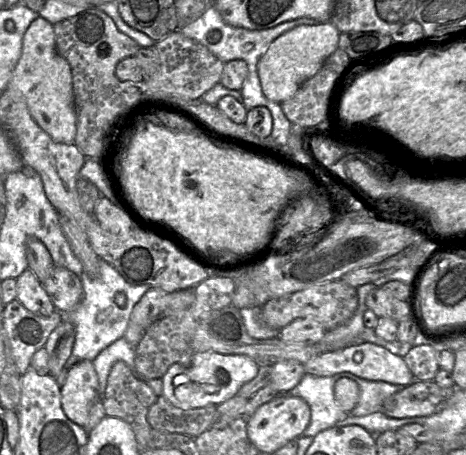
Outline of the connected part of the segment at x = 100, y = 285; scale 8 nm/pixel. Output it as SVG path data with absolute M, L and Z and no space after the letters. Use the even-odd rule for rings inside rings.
M103 259L99 262L98 275L88 276L82 272L80 278L83 287L83 298L75 309L64 315L64 319L72 322L76 329L75 342L70 357L65 364L67 371L80 361L89 360L93 362L103 349L122 338L134 306L151 288L145 284L131 284L116 268ZM116 293L125 294L126 303L124 306L117 305L115 301Z

